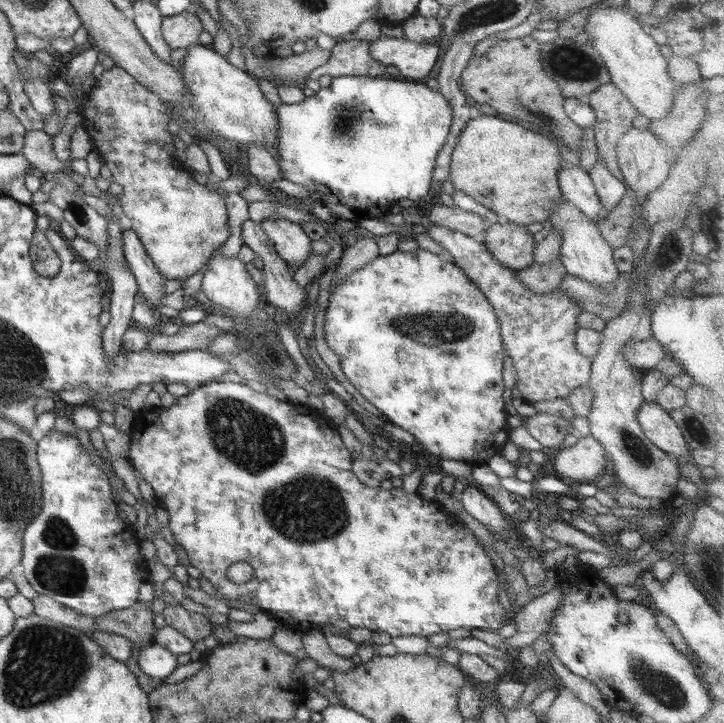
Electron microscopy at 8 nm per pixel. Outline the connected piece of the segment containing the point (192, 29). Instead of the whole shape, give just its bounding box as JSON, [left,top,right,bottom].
[161,11,203,49]

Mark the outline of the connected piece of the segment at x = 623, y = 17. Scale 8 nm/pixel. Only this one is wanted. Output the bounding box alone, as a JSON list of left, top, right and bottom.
[585,8,679,120]

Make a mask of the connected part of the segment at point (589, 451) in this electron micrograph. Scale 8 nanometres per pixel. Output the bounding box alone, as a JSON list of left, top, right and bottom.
[554,435,609,482]

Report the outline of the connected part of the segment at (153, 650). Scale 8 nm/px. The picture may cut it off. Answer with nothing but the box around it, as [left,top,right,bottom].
[138,643,179,680]

